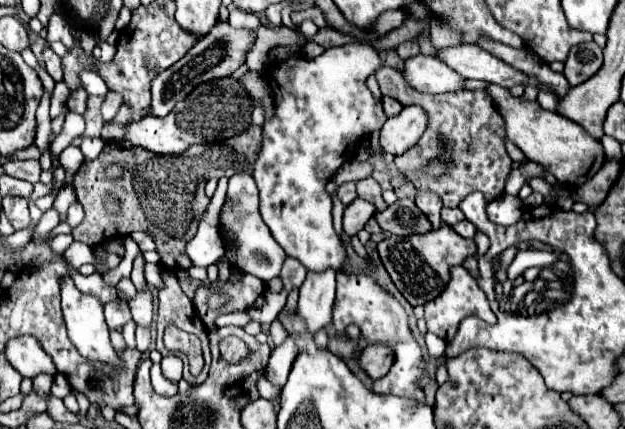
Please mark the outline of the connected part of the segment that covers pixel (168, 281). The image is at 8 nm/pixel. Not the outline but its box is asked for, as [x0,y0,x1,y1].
[156,272,210,384]

